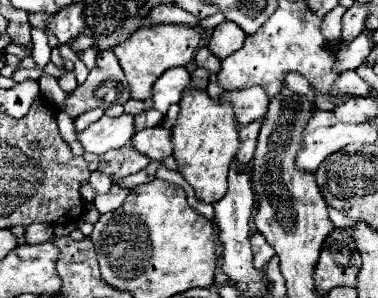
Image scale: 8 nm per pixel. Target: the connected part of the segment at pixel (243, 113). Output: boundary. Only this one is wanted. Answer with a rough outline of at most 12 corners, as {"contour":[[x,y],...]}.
{"contour":[[265,89],[225,91],[221,99],[233,103],[239,125],[265,115]]}

